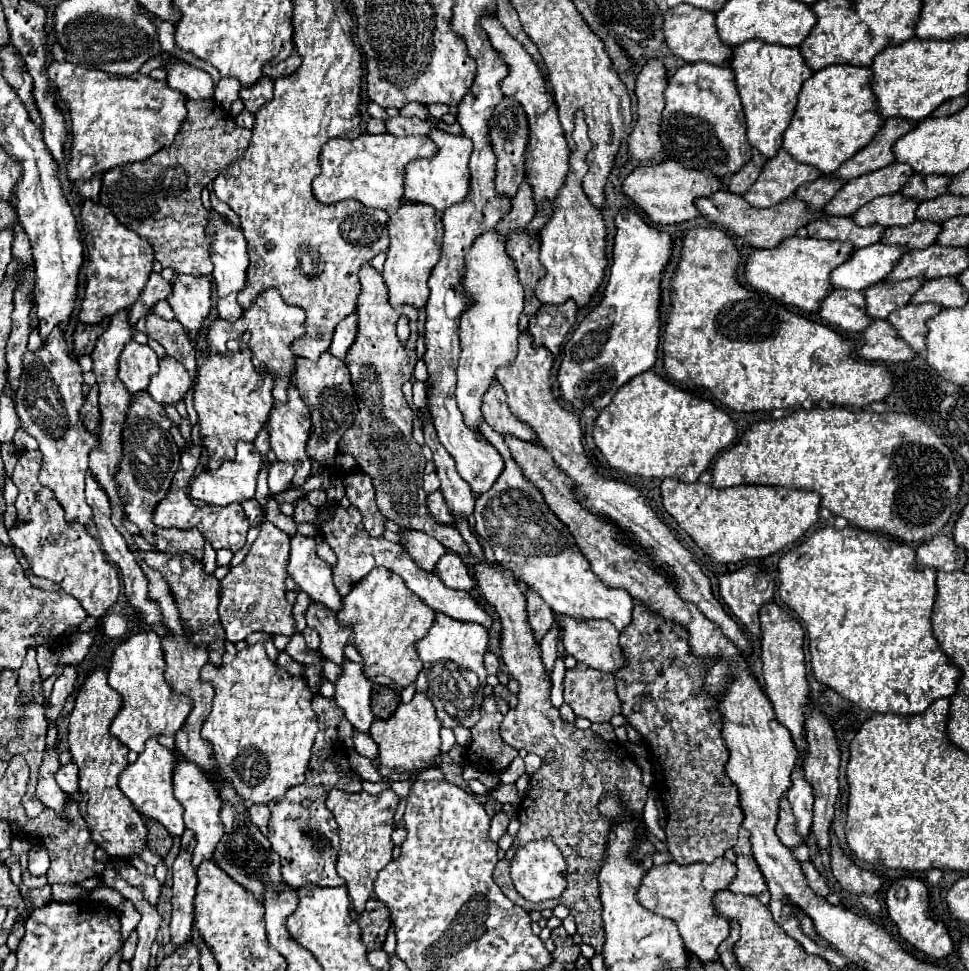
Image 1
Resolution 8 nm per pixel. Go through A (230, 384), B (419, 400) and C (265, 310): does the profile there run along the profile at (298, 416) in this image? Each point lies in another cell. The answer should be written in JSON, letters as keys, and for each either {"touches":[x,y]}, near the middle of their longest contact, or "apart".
{"A":{"touches":[268,415]},"B":"apart","C":{"touches":[286,395]}}

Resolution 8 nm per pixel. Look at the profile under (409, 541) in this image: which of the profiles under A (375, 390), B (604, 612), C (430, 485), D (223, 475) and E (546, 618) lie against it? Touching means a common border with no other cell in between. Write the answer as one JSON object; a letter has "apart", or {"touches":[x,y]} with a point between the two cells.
{"A":{"touches":[432,536]},"B":"apart","C":"apart","D":"apart","E":"apart"}

